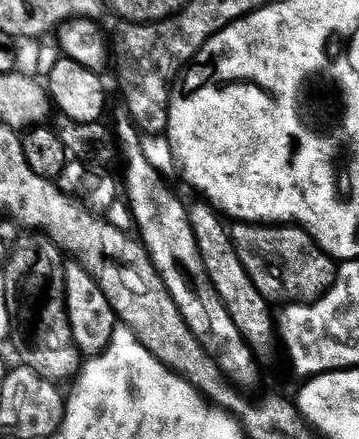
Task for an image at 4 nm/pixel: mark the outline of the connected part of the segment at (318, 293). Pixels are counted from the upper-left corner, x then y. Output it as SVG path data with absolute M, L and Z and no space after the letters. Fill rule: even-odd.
M240 224L234 230L236 250L253 284L269 300L275 298L319 299L336 285L337 259L331 258L307 230L295 224ZM256 238L272 238L261 245L264 258L256 258Z

